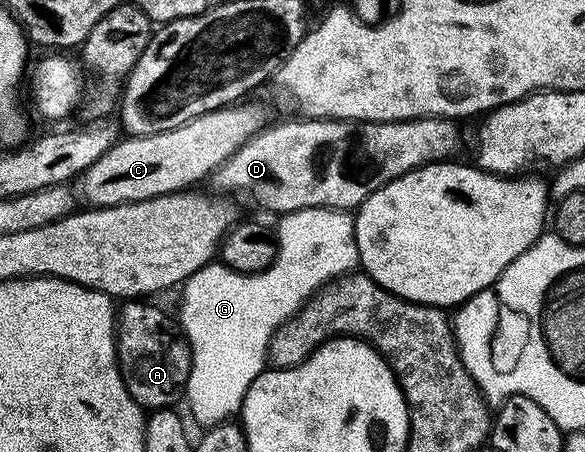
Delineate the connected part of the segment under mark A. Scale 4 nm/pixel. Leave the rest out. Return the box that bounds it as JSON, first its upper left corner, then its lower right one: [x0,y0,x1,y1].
[116,298,191,410]

